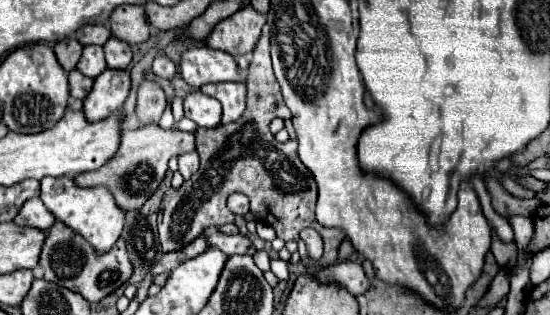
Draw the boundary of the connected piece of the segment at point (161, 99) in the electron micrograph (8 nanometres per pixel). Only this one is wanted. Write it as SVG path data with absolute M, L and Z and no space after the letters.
M142 80L138 86L138 104L136 104L136 114L140 122L142 124L158 122L164 108L166 108L166 96L164 90L158 86L158 82Z

